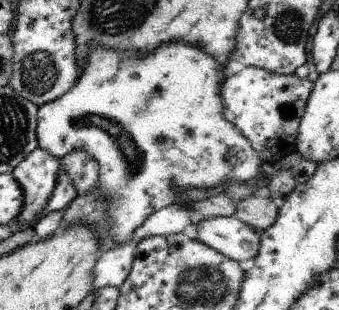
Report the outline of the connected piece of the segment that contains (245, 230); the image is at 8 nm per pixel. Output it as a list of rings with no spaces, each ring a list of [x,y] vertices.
[[[234,216],[205,218],[196,230],[203,244],[238,263],[259,254],[260,233]]]

